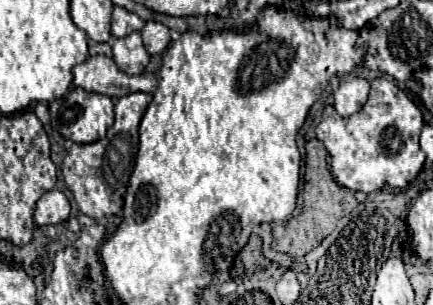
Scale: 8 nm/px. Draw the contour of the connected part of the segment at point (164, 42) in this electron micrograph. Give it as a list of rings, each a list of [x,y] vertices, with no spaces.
[[[148,21],[142,29],[142,39],[144,39],[144,47],[150,55],[162,53],[170,43],[170,29],[162,23]]]

